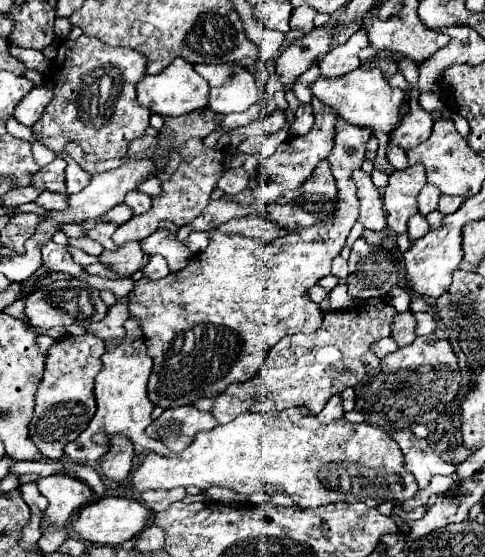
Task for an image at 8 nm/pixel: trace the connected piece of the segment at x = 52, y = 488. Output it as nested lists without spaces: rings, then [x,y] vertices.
[[[53,474],[37,480],[39,492],[49,500],[49,508],[41,520],[41,532],[49,532],[49,526],[69,528],[71,514],[87,506],[93,498],[93,490],[67,474]]]

